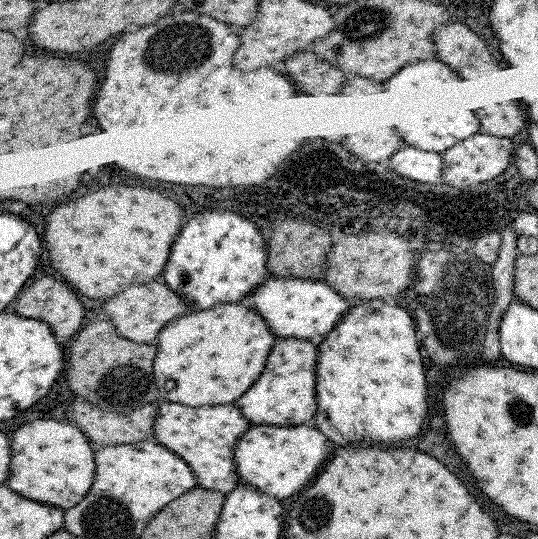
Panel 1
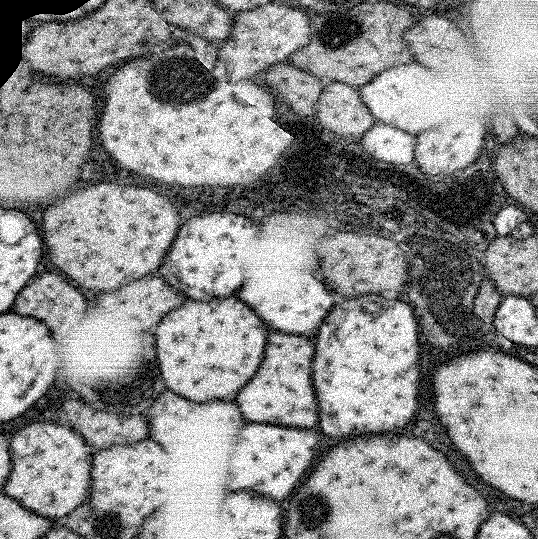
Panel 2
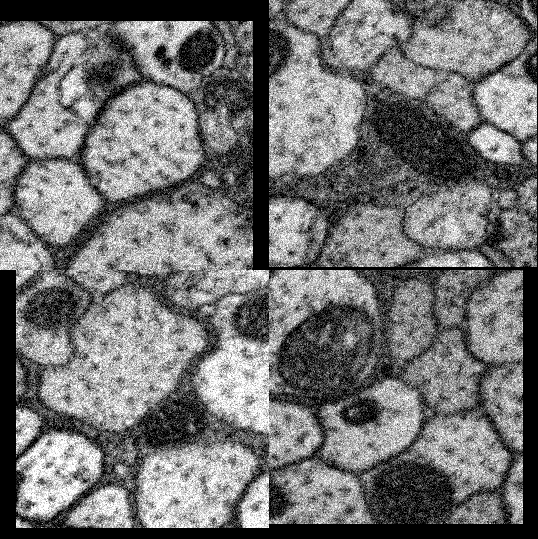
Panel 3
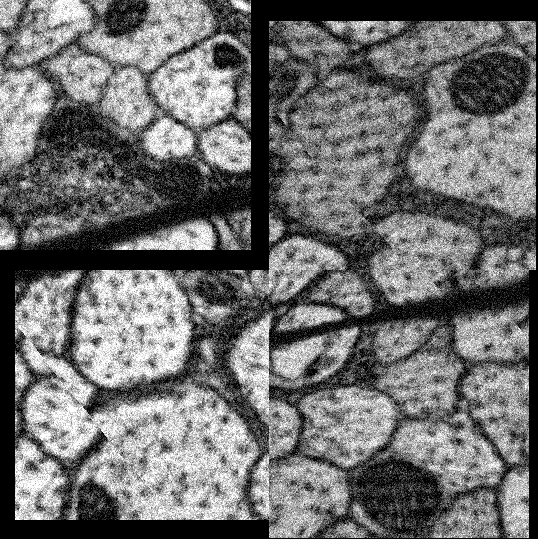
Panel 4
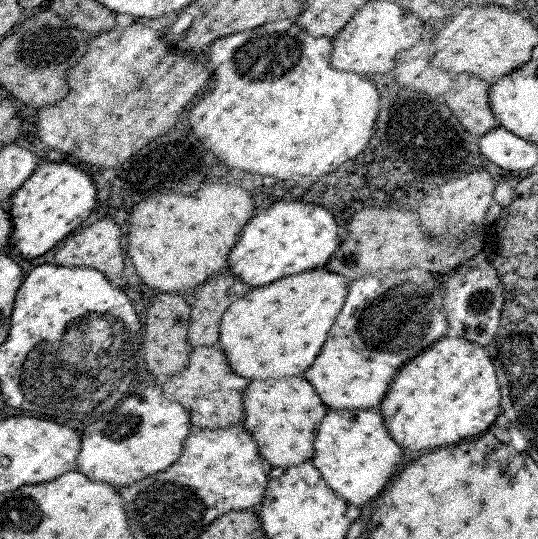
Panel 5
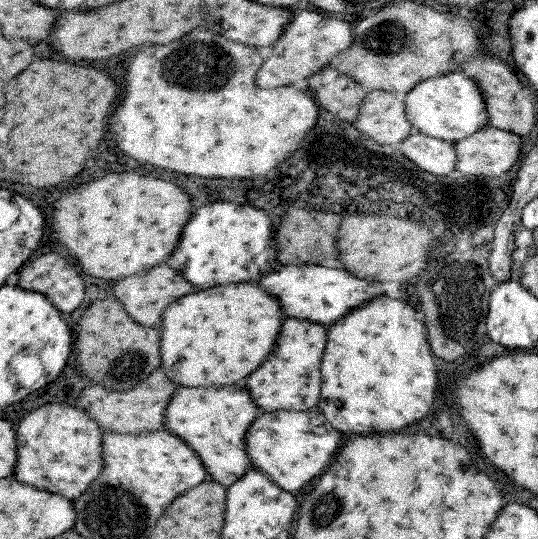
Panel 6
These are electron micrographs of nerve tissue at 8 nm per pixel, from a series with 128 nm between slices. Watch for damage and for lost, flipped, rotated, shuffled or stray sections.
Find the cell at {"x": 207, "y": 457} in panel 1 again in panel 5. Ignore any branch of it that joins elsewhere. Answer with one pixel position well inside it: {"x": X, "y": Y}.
{"x": 281, "y": 415}

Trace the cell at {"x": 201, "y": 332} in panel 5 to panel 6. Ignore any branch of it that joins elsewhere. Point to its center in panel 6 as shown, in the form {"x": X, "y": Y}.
{"x": 145, "y": 297}

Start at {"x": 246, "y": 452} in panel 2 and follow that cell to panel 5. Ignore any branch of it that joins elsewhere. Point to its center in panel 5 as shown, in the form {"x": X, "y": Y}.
{"x": 351, "y": 450}

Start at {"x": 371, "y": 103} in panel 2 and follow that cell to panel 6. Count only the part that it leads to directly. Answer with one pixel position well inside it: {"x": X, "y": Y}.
{"x": 450, "y": 107}

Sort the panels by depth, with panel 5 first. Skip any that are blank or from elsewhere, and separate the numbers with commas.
5, 3, 4, 6, 1, 2

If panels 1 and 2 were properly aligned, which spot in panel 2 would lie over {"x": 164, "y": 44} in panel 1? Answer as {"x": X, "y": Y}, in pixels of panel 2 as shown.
{"x": 180, "y": 75}

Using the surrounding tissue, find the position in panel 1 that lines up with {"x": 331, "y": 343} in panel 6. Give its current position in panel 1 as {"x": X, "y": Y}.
{"x": 335, "y": 358}

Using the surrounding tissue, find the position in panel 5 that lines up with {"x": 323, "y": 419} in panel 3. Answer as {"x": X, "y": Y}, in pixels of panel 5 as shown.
{"x": 69, "y": 435}

